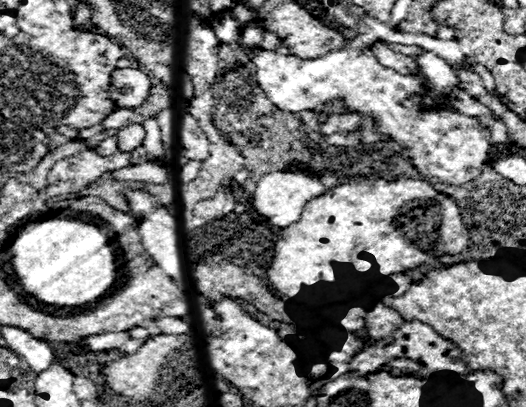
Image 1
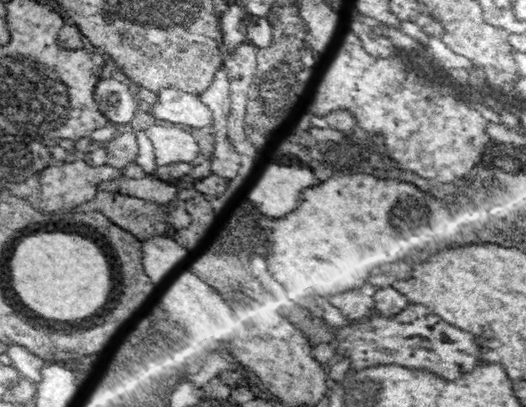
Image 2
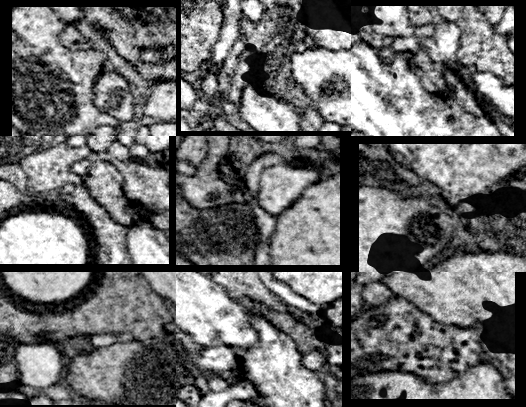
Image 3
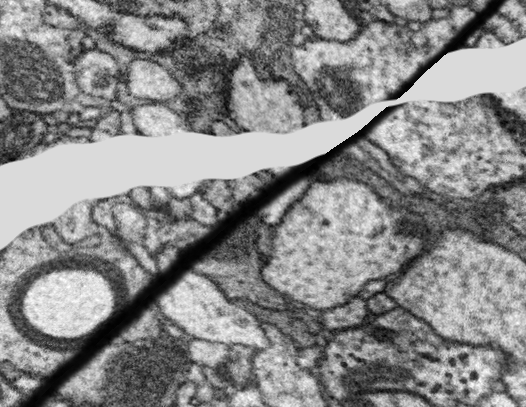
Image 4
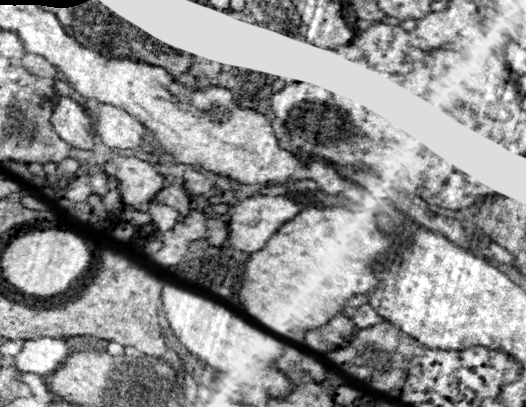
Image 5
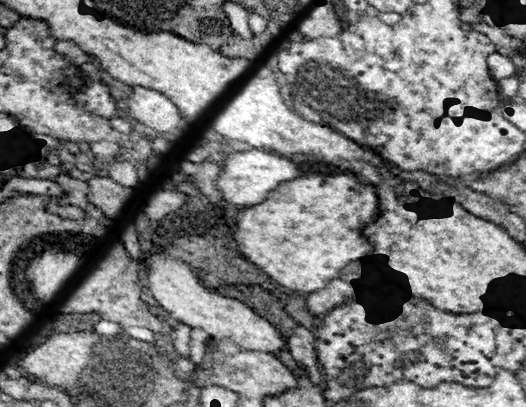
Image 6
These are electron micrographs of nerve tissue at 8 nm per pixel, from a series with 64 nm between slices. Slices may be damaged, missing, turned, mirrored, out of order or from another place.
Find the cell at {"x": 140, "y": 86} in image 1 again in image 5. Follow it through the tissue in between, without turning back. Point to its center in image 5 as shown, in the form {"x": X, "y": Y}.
{"x": 77, "y": 128}

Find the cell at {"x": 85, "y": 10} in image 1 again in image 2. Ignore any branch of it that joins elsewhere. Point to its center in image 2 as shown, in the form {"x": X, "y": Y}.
{"x": 70, "y": 38}

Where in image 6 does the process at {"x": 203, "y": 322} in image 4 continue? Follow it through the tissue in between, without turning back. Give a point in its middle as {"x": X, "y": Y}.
{"x": 174, "y": 286}

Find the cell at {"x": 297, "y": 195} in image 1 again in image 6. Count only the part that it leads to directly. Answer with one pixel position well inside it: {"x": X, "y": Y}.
{"x": 249, "y": 175}

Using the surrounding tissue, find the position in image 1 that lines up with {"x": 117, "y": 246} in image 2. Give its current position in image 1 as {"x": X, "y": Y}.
{"x": 119, "y": 231}

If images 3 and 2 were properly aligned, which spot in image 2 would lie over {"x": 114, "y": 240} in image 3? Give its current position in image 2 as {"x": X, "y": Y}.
{"x": 135, "y": 262}

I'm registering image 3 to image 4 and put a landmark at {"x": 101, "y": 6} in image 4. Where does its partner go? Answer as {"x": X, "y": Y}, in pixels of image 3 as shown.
{"x": 114, "y": 29}

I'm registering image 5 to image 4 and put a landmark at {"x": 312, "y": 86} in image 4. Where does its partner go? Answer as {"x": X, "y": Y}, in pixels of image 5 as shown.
{"x": 288, "y": 119}

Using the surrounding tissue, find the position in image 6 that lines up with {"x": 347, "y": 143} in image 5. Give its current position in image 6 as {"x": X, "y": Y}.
{"x": 354, "y": 114}

